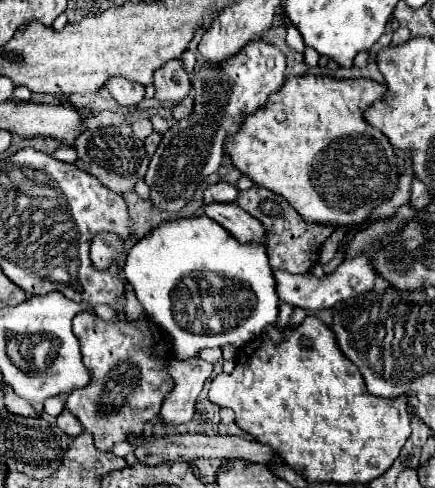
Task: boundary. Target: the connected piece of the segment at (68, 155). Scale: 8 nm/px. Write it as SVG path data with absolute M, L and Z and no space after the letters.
M60 144L54 154L52 154L56 160L60 162L68 162L68 164L74 164L76 162L76 148L70 146L70 144Z

